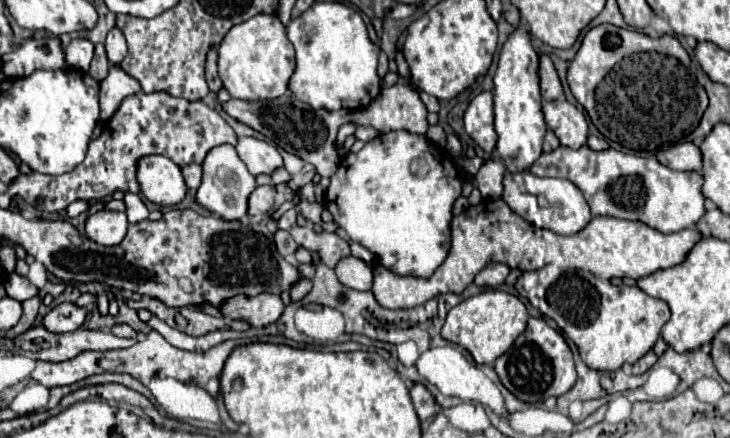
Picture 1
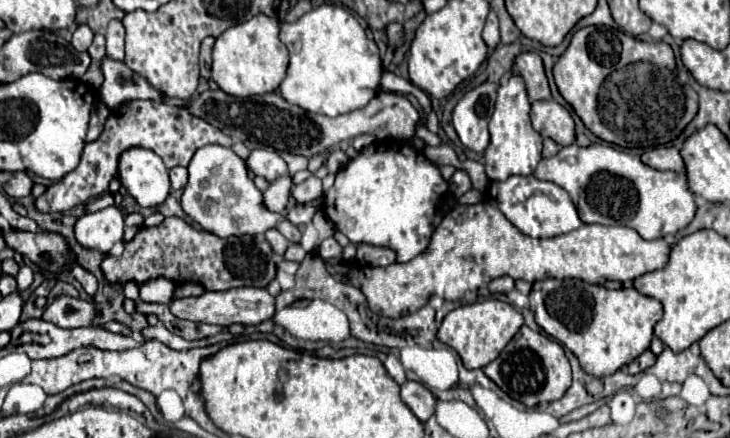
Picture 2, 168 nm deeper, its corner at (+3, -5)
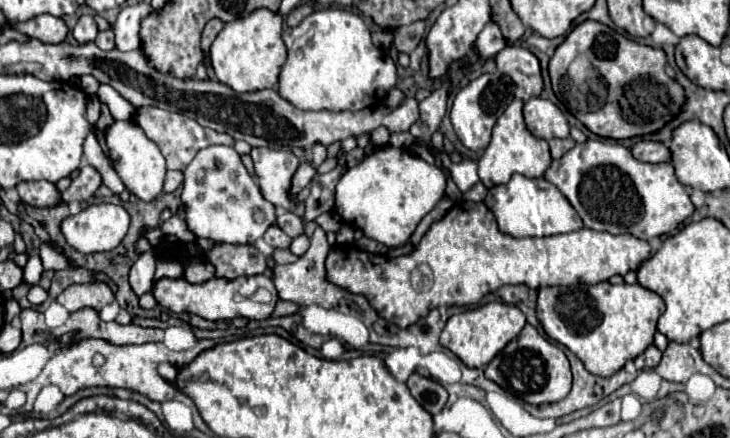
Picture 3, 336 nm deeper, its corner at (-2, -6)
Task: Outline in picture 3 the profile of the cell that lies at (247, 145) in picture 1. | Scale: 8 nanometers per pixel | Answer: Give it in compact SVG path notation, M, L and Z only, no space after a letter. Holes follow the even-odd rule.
M253 148L251 158L263 196L277 208L293 210L293 202L287 198L287 190L291 186L291 176L295 174L299 160L291 152L269 148Z

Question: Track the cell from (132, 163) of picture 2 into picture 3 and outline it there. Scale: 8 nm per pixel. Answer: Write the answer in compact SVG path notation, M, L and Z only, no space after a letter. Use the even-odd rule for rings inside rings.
M131 120L115 122L113 126L107 128L105 142L109 146L109 154L111 154L115 172L119 174L119 178L123 180L123 184L127 186L127 190L131 194L135 194L143 202L153 202L155 198L159 198L163 194L163 182L165 182L165 174L167 174L165 158L159 152L157 144L151 142L135 122L131 122Z

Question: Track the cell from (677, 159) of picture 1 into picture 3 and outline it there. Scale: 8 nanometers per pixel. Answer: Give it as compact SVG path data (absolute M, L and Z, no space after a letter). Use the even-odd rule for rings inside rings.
M641 140L631 148L633 156L641 162L651 162L651 164L659 164L659 162L671 162L669 156L669 148L663 146L661 142L647 142Z

